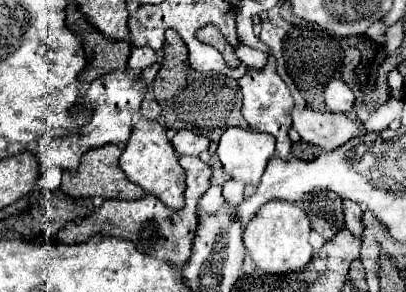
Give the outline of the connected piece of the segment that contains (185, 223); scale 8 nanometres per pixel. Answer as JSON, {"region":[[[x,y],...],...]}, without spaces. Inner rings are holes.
{"region":[[[179,157],[181,167],[187,173],[187,191],[185,191],[185,207],[175,211],[163,205],[157,197],[153,195],[143,195],[137,201],[105,201],[99,211],[95,211],[87,223],[75,225],[73,229],[63,227],[59,231],[59,237],[63,243],[79,243],[85,241],[89,235],[117,235],[131,239],[137,249],[145,251],[147,255],[153,255],[155,259],[165,259],[171,263],[187,263],[191,255],[191,245],[195,239],[197,231],[197,201],[203,197],[203,193],[211,187],[211,167],[203,163],[199,157]]]}

